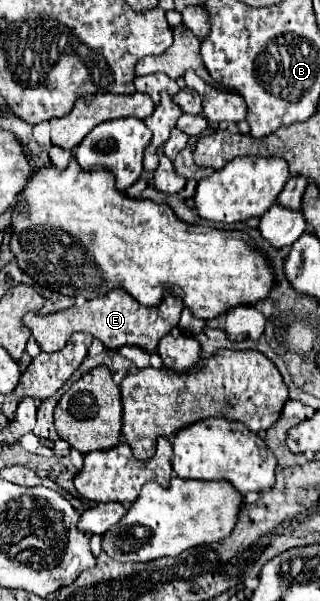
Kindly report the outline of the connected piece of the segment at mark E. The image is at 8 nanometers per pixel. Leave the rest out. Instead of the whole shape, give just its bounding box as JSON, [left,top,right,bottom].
[22,288,183,354]

